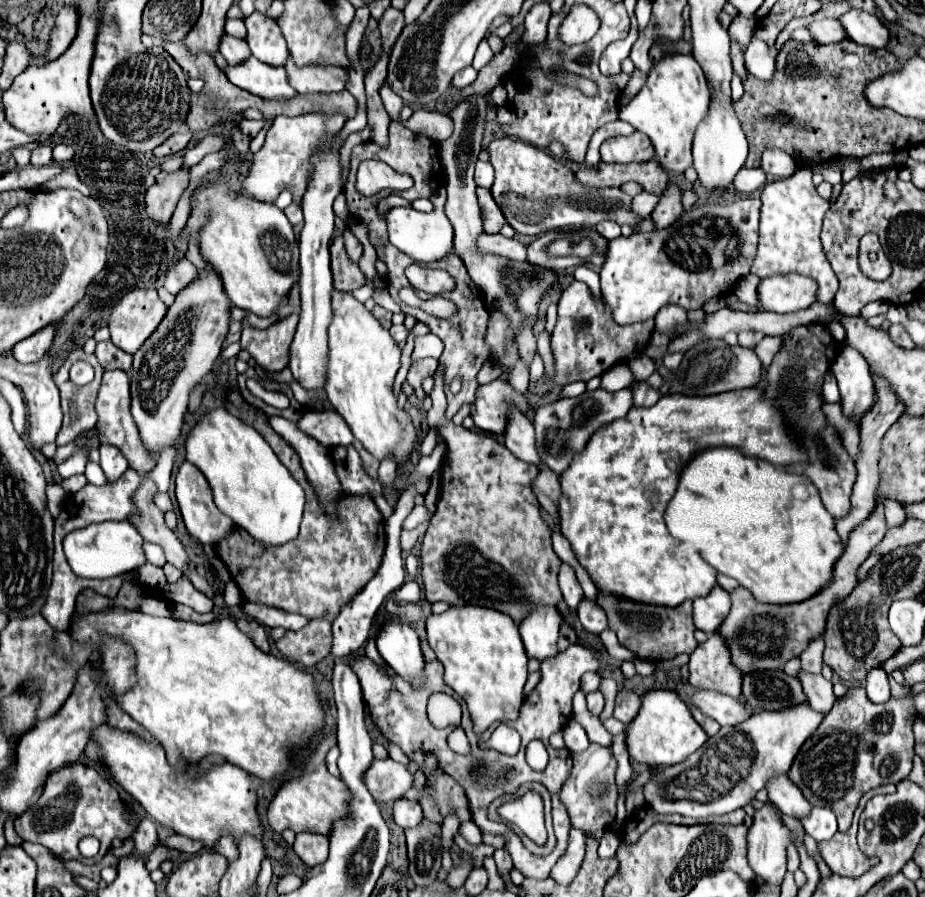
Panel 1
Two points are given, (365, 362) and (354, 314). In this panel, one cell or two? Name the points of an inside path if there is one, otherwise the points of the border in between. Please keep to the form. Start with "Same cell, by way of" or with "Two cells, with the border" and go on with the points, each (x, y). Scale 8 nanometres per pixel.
Same cell, by way of (357, 329)

